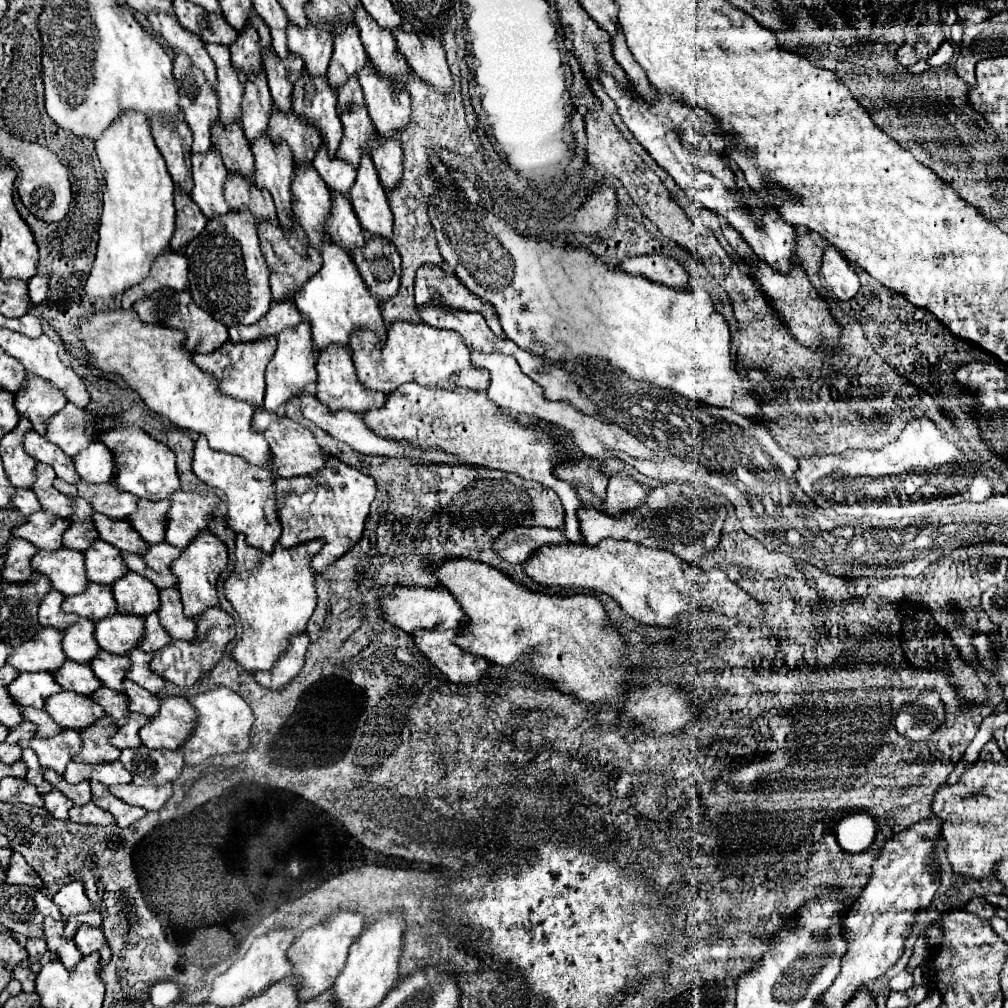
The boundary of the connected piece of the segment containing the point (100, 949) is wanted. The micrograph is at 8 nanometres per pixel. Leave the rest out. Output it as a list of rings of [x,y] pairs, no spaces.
[[[80,926],[76,936],[74,936],[74,942],[78,946],[78,950],[82,954],[92,954],[92,952],[98,952],[100,954],[100,966],[106,966],[110,962],[110,948],[106,944],[106,938],[104,938],[104,932],[100,928],[92,928],[92,926]]]

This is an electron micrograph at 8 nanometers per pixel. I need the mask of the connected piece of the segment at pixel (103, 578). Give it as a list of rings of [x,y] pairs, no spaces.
[[[94,540],[92,548],[88,548],[84,556],[86,556],[86,578],[94,584],[112,584],[128,570],[126,564],[122,562],[120,550],[106,544],[104,540]]]

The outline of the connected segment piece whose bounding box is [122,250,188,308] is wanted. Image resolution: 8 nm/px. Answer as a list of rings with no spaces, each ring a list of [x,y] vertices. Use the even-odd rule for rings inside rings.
[[[164,252],[150,270],[148,280],[144,280],[140,286],[132,288],[128,296],[122,300],[122,308],[132,308],[136,300],[142,300],[150,296],[152,292],[160,288],[172,288],[176,292],[188,290],[188,264],[186,258],[178,252]]]

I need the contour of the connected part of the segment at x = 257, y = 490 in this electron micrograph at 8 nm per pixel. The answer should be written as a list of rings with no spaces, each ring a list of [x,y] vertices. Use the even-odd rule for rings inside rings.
[[[204,436],[196,440],[192,470],[204,484],[224,490],[228,498],[228,512],[226,512],[228,530],[232,530],[234,534],[244,534],[246,544],[270,554],[282,532],[276,516],[276,494],[274,494],[274,480],[270,472],[248,464],[240,456],[212,450],[204,440]]]

